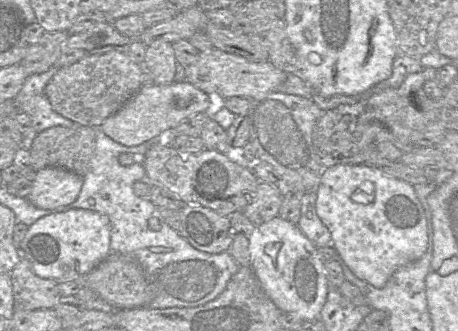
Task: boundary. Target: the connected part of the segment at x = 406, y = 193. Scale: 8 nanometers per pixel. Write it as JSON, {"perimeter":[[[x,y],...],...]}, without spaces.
{"perimeter":[[[339,164],[328,168],[315,189],[316,213],[329,229],[332,246],[353,274],[382,288],[399,268],[418,260],[427,250],[427,221],[414,186],[367,165]]]}

